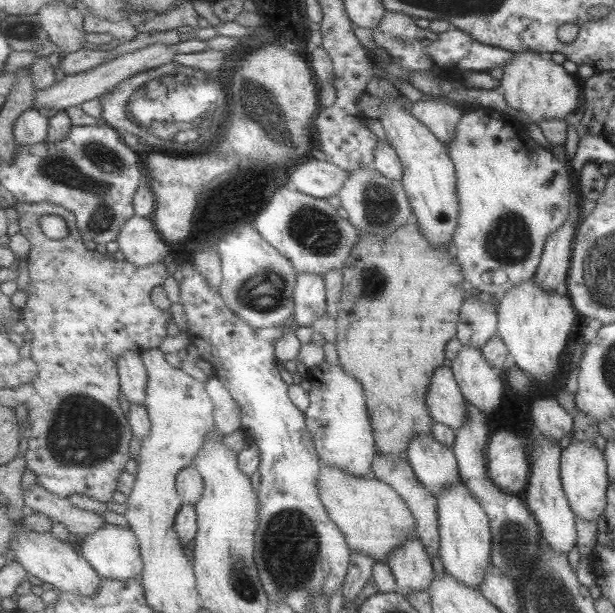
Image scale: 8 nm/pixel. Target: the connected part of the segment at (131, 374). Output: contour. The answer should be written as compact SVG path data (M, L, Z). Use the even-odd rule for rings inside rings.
M128 351L121 358L119 365L122 388L128 401L148 406L148 387L151 381L151 372L143 354L139 351Z

